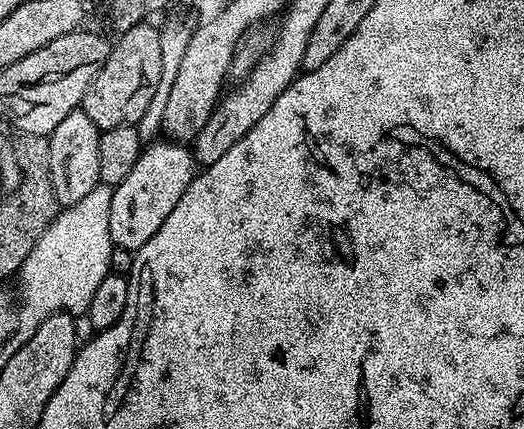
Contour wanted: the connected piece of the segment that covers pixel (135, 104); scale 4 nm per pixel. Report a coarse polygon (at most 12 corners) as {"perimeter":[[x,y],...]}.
{"perimeter":[[160,27],[117,36],[80,111],[136,126],[163,70]]}

